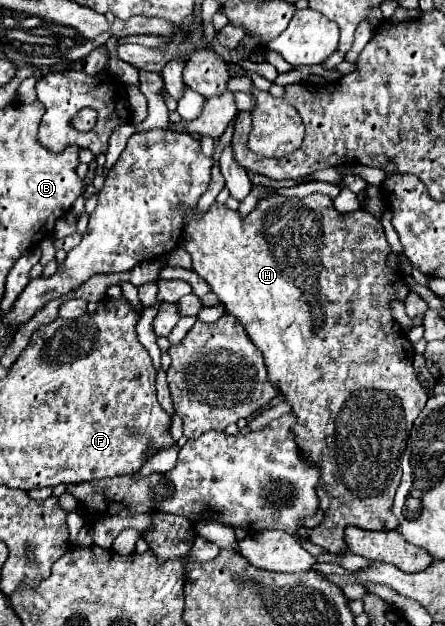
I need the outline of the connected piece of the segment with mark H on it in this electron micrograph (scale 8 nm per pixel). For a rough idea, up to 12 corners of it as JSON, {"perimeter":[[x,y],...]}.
{"perimeter":[[364,209],[188,211],[192,269],[320,469],[310,543],[394,531],[428,395]]}

